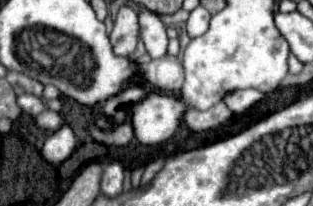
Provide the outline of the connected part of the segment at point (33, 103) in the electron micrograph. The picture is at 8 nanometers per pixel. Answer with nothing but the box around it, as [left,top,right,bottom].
[18,93,46,117]

